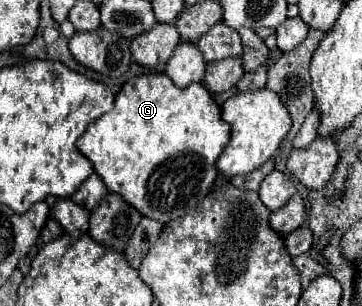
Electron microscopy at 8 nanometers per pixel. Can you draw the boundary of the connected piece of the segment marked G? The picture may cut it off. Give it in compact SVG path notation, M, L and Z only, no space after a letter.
M149 72L149 74L141 74L141 76L131 78L131 80L121 88L121 92L119 92L117 98L115 98L113 110L111 110L109 114L101 116L99 120L95 120L95 122L85 130L85 134L77 140L77 148L93 162L95 172L101 176L101 180L105 182L105 186L107 186L109 190L115 190L117 194L123 194L123 198L127 198L127 202L131 202L131 206L135 206L143 216L155 218L155 220L159 220L161 224L167 224L167 222L171 222L171 220L181 218L187 210L193 210L193 206L197 206L197 204L201 202L201 198L205 198L207 192L213 188L215 178L219 176L219 170L215 168L215 162L217 162L219 154L223 152L223 148L227 146L229 134L231 134L231 126L221 118L221 108L219 108L219 104L213 100L211 92L209 92L203 84L189 84L189 86L185 86L185 88L179 88L179 86L173 84L173 80L171 80L167 74Z

